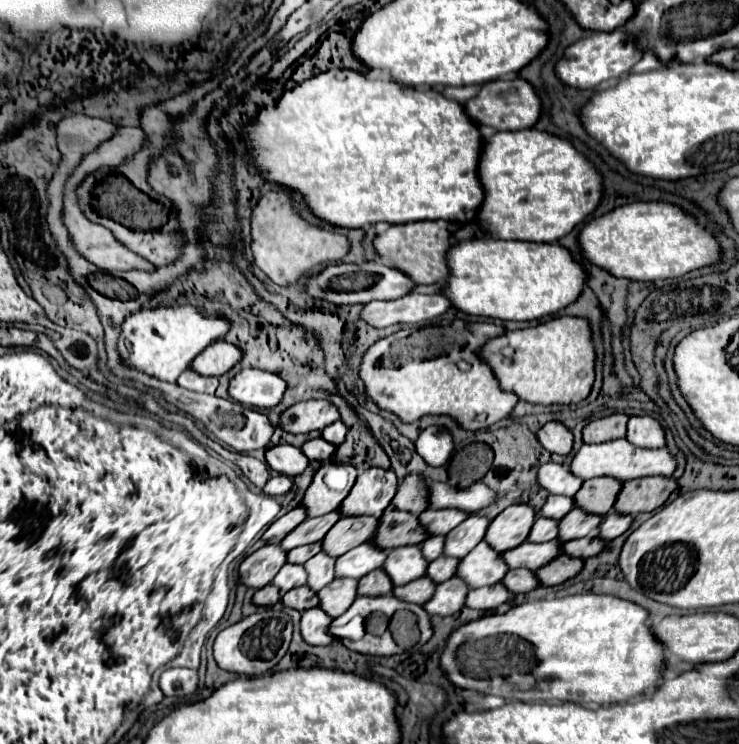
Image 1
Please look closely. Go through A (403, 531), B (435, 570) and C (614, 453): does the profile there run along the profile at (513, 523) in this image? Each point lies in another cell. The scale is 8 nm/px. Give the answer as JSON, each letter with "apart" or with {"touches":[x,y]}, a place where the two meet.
{"A":"apart","B":"apart","C":"apart"}

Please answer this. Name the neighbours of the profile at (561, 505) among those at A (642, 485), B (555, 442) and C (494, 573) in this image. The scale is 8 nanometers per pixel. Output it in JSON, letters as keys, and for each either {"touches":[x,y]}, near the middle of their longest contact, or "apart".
{"A":"apart","B":"apart","C":"apart"}

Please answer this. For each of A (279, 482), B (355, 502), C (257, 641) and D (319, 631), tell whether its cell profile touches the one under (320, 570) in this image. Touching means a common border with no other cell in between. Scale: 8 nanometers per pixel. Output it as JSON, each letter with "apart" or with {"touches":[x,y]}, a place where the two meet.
{"A":"apart","B":"apart","C":"apart","D":"apart"}

